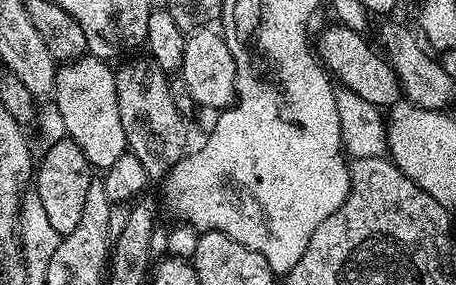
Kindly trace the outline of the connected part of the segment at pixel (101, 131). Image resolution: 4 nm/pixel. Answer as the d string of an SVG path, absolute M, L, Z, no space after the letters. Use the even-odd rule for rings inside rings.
M92 56L75 58L58 65L52 101L65 125L64 133L83 148L90 167L107 171L118 158L127 153L122 121L116 99L115 70L108 61Z

